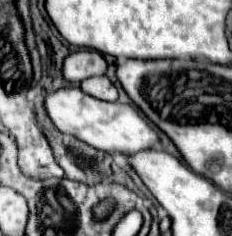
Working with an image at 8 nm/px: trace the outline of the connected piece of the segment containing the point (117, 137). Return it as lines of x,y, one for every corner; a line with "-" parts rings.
73,83
73,87
65,87
65,89
59,89
59,91
53,91
51,95
47,95
45,105
47,105
47,113
49,113
51,121
55,123
55,127
59,131
69,133
69,135
77,137
79,141
83,141
107,155
119,153
119,155
129,157
139,151
157,149
161,143
157,127
153,127
149,123
147,115
135,103
123,105
117,101
107,103
101,99
95,99
95,97
83,93
77,83

